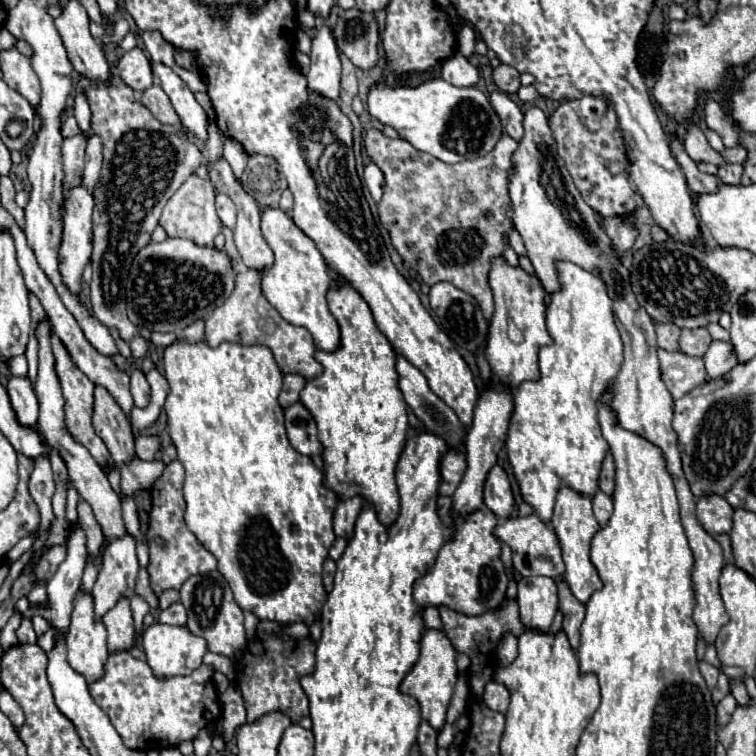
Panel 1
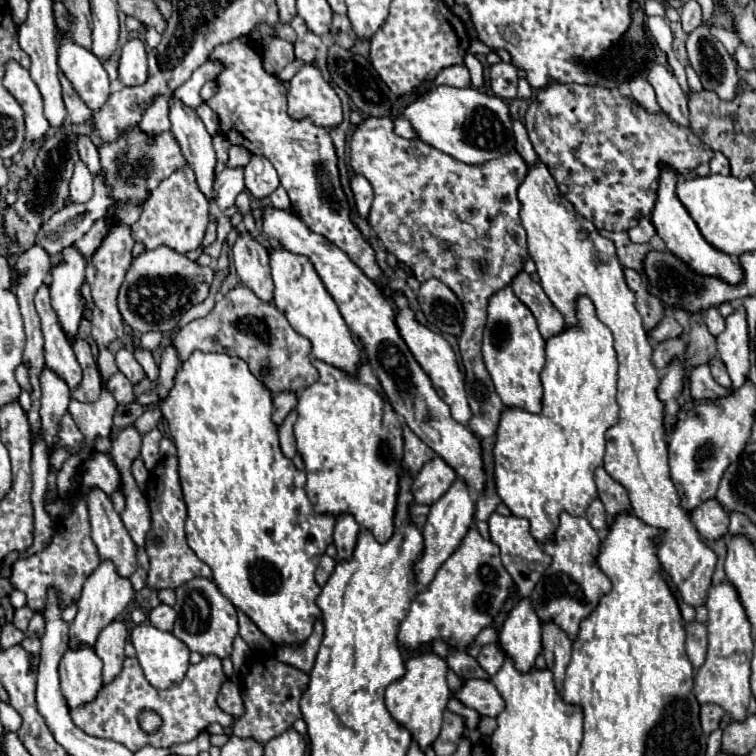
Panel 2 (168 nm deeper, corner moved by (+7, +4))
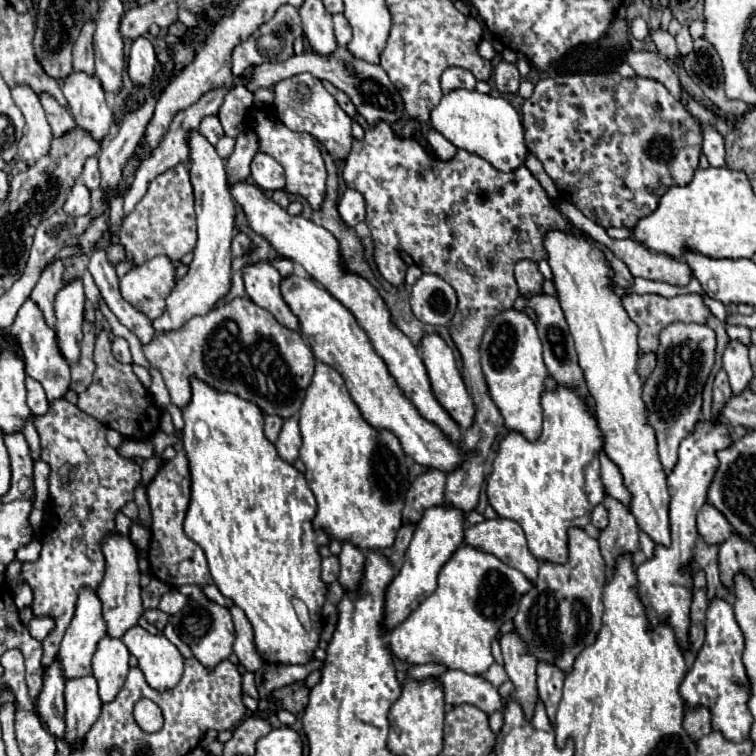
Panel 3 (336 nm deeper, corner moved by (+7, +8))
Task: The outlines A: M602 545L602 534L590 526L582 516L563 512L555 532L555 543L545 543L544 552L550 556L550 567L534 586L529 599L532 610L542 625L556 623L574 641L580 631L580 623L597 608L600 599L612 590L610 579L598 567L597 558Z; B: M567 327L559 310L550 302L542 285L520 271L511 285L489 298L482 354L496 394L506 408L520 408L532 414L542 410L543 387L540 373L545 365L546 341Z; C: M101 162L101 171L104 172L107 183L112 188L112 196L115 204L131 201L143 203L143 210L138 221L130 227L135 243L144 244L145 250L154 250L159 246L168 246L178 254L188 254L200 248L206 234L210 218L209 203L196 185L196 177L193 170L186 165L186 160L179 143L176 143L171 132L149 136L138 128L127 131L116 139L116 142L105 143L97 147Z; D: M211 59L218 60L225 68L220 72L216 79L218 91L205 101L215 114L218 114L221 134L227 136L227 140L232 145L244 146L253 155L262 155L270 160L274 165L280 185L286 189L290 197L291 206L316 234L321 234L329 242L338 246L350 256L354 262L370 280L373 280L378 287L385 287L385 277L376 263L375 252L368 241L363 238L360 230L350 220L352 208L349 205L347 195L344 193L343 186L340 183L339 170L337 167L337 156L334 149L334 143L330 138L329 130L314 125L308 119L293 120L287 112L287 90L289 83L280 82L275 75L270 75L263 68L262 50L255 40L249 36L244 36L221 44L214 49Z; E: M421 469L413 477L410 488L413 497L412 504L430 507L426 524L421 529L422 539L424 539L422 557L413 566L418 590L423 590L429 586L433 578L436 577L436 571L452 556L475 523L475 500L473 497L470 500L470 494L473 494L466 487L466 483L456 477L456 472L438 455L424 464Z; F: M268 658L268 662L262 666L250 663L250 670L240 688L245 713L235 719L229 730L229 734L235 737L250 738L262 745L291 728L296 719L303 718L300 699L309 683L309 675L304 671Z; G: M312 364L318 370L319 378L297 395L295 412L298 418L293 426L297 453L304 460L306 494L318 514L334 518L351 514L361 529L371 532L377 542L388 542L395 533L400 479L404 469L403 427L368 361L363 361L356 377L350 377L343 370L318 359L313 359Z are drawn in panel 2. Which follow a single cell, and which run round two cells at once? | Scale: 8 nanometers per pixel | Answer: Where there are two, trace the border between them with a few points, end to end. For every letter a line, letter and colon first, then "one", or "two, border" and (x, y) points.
A: one
B: two, border (510, 286), (511, 291), (527, 307), (535, 319), (539, 333), (545, 341)
C: two, border (185, 165), (170, 173), (147, 196), (143, 203)
D: one
E: two, border (457, 478), (443, 493), (429, 506)
F: one
G: one

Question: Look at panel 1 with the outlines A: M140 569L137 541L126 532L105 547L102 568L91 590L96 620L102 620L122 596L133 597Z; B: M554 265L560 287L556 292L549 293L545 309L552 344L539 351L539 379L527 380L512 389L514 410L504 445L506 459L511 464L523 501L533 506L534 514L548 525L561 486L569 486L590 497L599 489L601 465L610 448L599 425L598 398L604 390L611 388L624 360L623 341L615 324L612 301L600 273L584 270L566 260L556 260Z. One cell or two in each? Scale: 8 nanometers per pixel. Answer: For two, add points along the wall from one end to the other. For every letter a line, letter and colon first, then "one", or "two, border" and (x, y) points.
A: one
B: one

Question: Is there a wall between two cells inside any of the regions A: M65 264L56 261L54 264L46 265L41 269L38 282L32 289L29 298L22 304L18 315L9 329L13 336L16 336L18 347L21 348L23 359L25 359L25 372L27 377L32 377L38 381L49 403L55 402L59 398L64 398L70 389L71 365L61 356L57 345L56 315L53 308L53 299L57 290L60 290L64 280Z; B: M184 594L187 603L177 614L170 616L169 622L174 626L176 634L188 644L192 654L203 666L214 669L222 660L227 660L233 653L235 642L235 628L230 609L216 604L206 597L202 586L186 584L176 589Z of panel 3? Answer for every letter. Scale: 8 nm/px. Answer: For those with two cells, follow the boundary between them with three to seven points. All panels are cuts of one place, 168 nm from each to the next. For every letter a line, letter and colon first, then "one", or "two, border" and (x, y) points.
A: two, border (29, 296), (40, 310), (45, 323), (54, 331)
B: one

